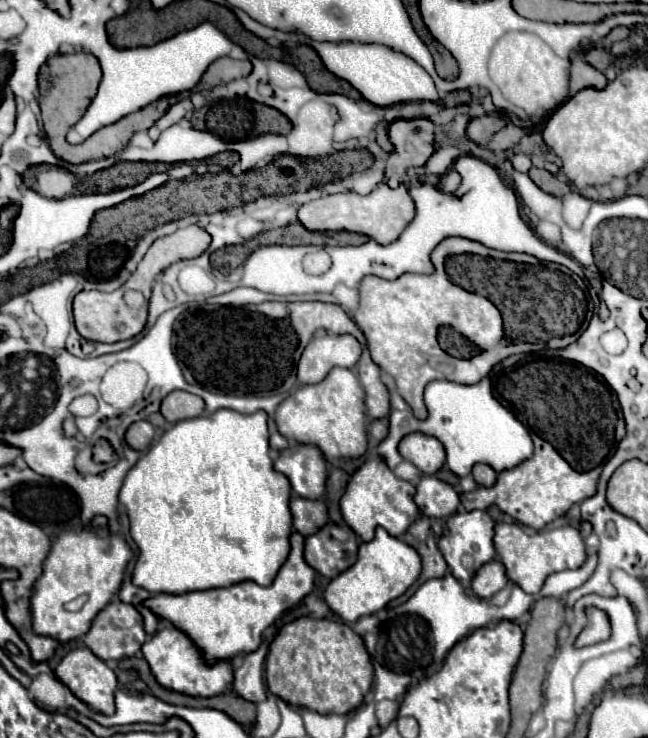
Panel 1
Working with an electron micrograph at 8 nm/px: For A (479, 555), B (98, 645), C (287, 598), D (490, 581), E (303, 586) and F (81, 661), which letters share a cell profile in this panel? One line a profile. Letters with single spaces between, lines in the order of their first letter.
A
B
C E
D
F

